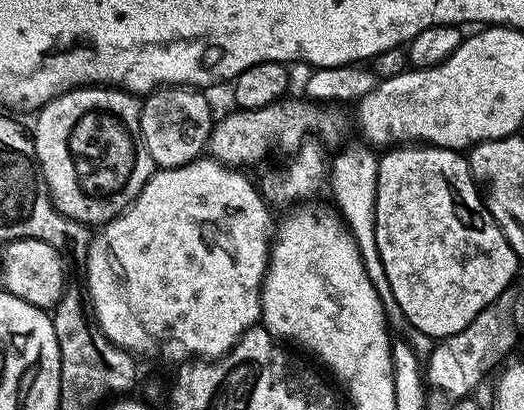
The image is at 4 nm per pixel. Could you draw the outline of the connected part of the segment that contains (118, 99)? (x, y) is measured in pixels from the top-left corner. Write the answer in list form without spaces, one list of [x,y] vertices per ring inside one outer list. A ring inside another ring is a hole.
[[[83,86],[80,90],[68,90],[65,94],[52,98],[46,106],[40,107],[36,111],[37,123],[31,129],[31,137],[33,147],[37,153],[37,163],[41,166],[41,175],[45,178],[45,183],[49,189],[49,195],[53,197],[53,204],[57,207],[60,214],[66,214],[69,221],[74,224],[86,222],[92,228],[100,227],[102,224],[109,222],[110,219],[116,218],[122,211],[129,207],[130,203],[137,198],[139,192],[143,188],[143,184],[147,184],[147,180],[153,174],[155,169],[151,156],[139,156],[139,170],[133,172],[131,182],[123,188],[125,194],[121,196],[113,196],[117,200],[111,198],[111,204],[101,204],[101,202],[93,202],[87,200],[79,194],[77,184],[75,184],[75,174],[71,172],[71,162],[69,162],[69,154],[65,148],[65,138],[73,126],[73,122],[87,110],[91,108],[105,108],[105,110],[113,110],[117,114],[121,114],[127,122],[133,122],[133,116],[141,116],[141,102],[127,90],[119,90],[107,86]]]

